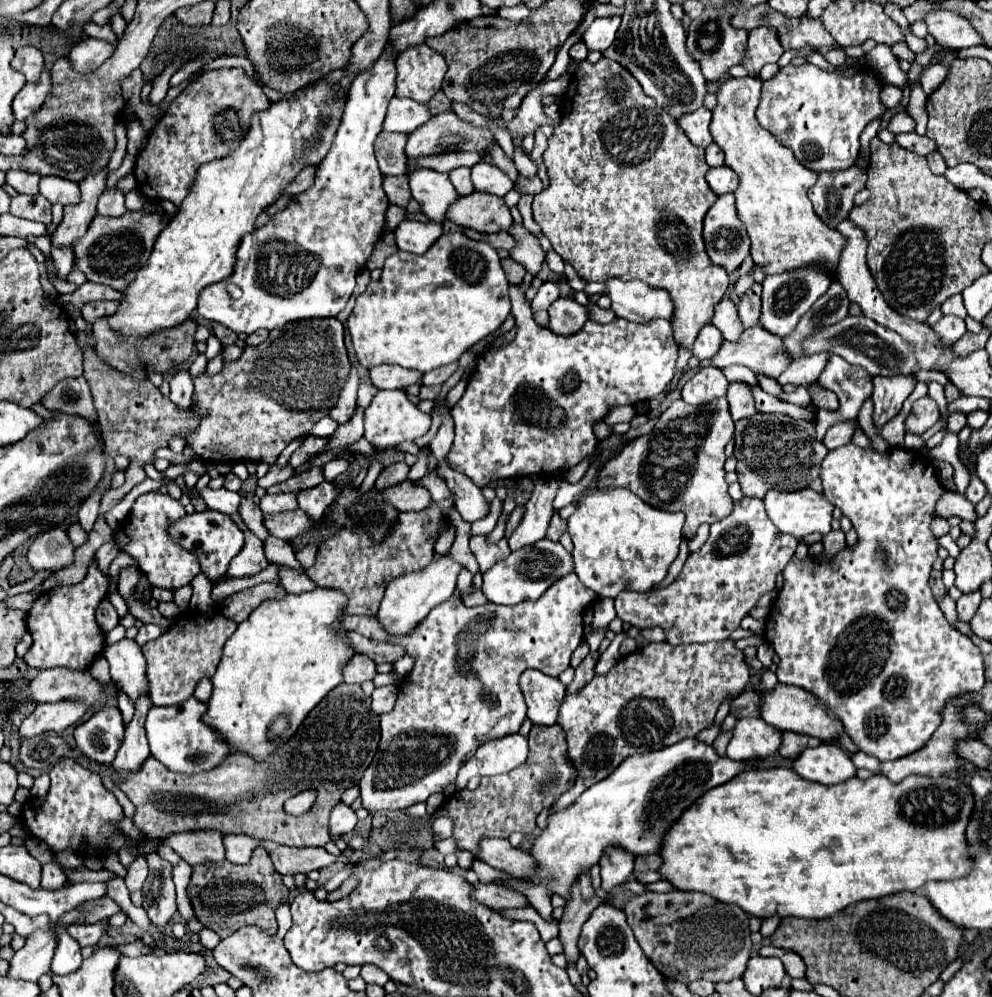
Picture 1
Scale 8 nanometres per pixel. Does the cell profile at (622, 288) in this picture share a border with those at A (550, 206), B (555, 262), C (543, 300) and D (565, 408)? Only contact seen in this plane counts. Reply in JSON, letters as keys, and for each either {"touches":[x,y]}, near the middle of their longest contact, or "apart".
{"A":{"touches":[649,286]},"B":"apart","C":"apart","D":{"touches":[642,322]}}

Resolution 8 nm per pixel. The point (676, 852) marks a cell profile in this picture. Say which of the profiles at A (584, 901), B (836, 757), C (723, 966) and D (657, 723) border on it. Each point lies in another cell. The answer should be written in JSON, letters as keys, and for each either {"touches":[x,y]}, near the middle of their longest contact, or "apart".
{"A":"apart","B":{"touches":[817,781]},"C":{"touches":[716,899]},"D":"apart"}

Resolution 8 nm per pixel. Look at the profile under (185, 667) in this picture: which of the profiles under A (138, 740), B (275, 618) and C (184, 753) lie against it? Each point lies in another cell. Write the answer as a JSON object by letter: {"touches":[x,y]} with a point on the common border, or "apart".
{"A":{"touches":[150,699]},"B":{"touches":[223,649]},"C":{"touches":[172,704]}}

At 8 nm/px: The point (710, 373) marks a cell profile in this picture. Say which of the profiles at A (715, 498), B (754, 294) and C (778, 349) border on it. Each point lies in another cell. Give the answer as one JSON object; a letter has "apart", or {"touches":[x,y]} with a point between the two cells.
{"A":{"touches":[699,405]},"B":"apart","C":{"touches":[711,365]}}

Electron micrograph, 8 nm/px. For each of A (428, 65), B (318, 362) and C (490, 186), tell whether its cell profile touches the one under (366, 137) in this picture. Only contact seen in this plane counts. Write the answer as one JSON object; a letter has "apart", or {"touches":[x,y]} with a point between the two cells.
{"A":{"touches":[396,74]},"B":{"touches":[303,319]},"C":"apart"}

